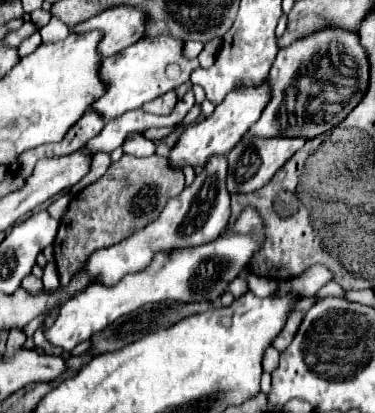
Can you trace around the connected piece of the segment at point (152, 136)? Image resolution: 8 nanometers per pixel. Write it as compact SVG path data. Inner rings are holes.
M178 125L172 127L162 127L162 128L151 128L146 130L143 135L152 141L157 141L165 138L169 133L172 133L177 129Z

